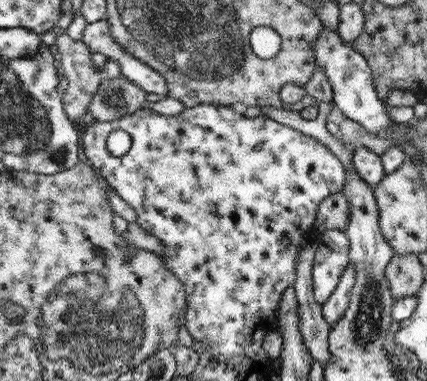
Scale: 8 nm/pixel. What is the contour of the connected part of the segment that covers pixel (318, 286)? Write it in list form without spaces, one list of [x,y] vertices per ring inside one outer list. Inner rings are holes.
[[[327,230],[312,233],[316,250],[311,257],[311,277],[313,295],[318,304],[323,305],[334,294],[351,259],[351,241],[345,231]]]

